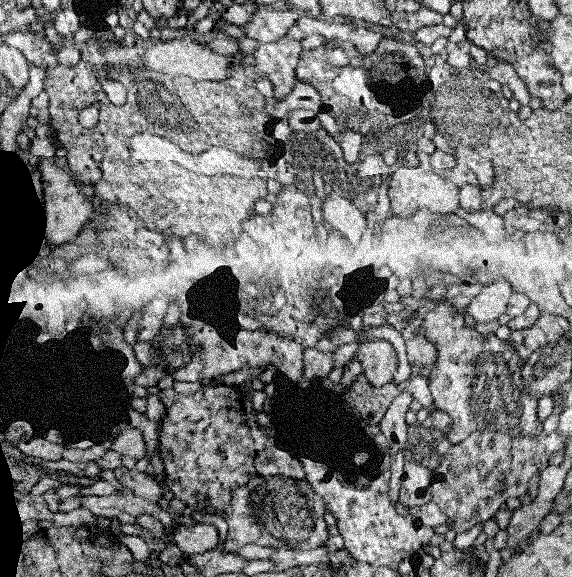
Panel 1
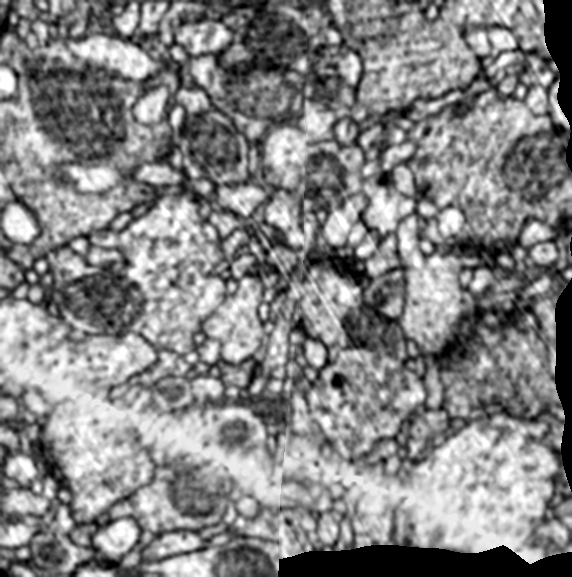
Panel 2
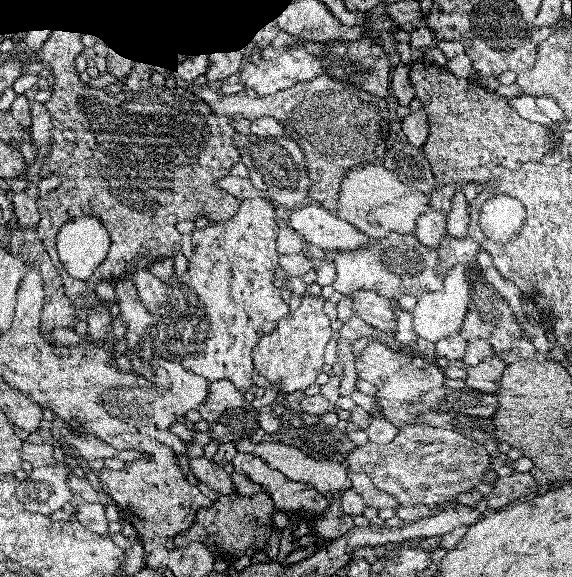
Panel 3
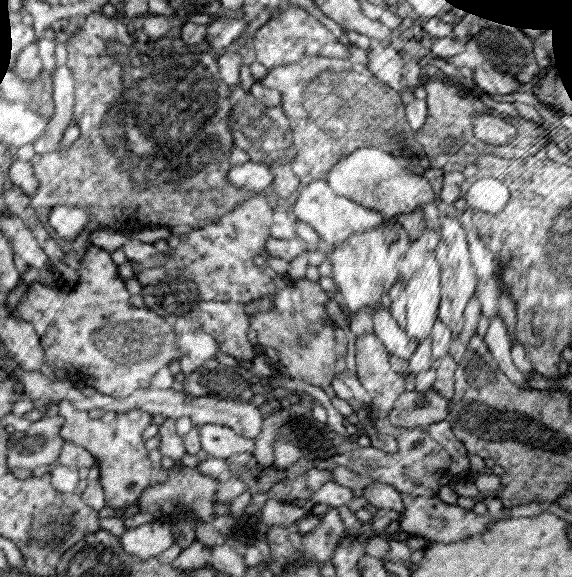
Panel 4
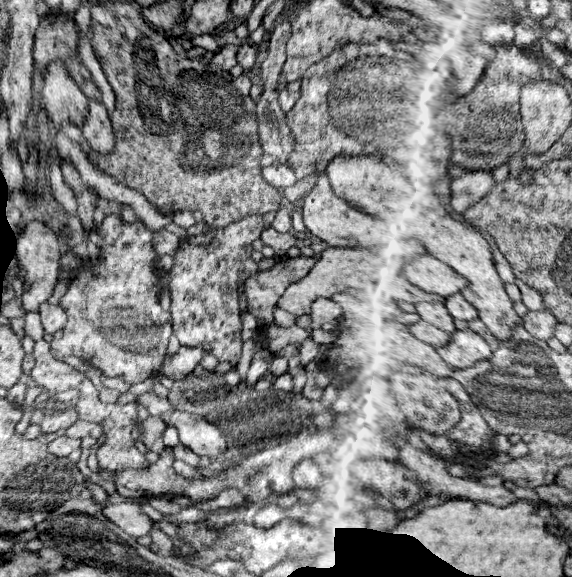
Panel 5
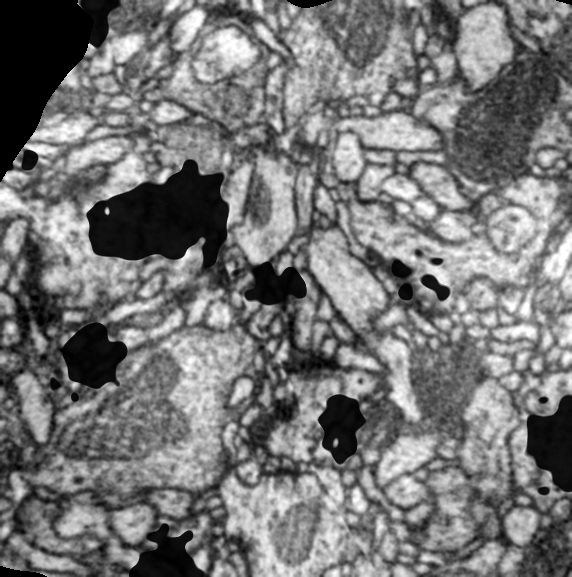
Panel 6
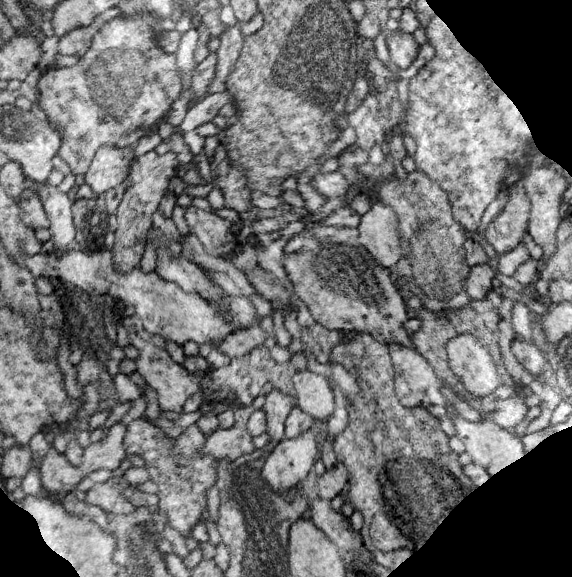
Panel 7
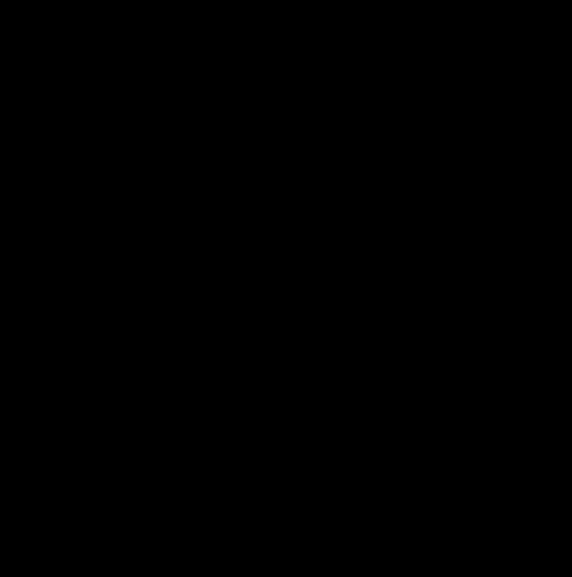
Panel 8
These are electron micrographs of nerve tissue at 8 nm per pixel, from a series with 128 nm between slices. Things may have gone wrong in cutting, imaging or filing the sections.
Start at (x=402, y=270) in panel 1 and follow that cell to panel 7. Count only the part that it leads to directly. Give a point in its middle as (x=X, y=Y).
(x=277, y=408)

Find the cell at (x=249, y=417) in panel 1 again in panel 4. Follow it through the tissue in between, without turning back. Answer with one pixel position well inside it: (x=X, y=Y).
(x=124, y=469)

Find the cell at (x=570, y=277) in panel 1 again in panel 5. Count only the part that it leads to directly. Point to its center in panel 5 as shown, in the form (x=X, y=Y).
(x=539, y=396)

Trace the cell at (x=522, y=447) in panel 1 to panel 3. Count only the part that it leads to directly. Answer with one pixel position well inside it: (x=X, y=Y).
(x=429, y=468)

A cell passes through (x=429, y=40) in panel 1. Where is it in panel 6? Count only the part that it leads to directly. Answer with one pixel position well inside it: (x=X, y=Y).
(x=105, y=83)

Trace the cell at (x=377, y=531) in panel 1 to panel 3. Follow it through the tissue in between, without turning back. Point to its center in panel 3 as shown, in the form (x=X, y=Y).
(x=287, y=496)

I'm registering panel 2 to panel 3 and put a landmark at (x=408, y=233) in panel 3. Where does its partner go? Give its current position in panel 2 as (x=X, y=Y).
(x=324, y=156)

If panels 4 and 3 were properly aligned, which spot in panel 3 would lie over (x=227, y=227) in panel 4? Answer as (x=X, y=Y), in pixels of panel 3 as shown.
(x=235, y=234)

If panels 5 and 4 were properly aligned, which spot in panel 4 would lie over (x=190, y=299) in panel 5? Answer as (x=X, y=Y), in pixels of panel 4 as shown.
(x=177, y=299)

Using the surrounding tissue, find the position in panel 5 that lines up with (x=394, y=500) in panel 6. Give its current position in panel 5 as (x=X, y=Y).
(x=135, y=425)

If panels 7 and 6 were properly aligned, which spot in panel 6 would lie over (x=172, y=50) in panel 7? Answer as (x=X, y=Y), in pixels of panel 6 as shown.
(x=238, y=534)

